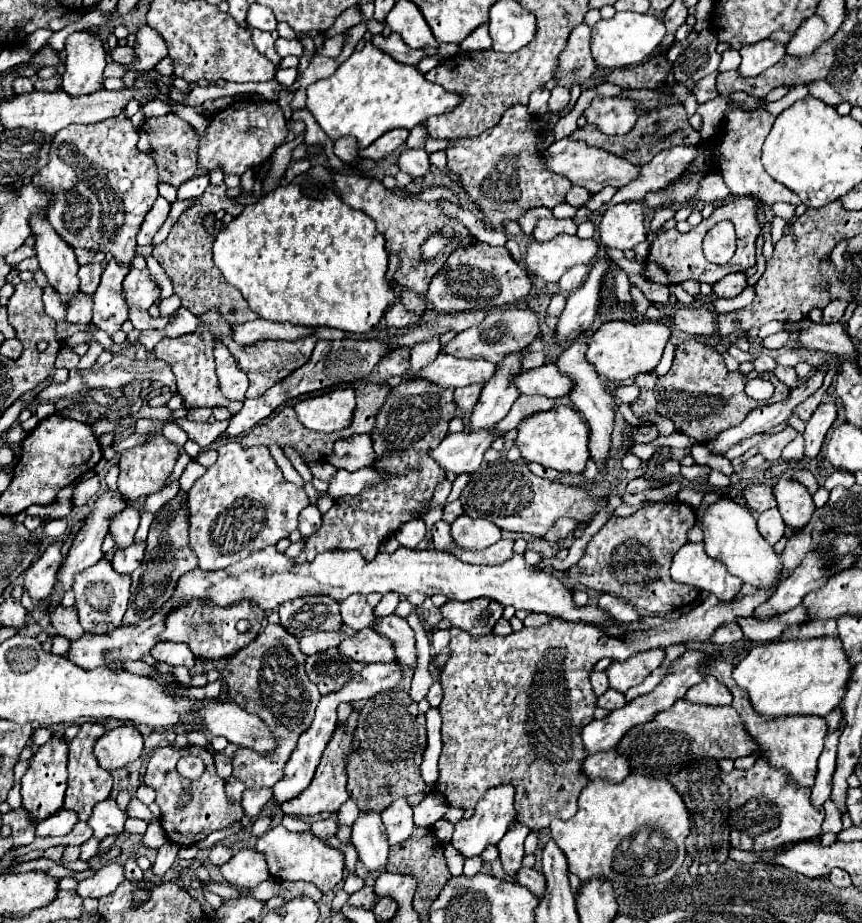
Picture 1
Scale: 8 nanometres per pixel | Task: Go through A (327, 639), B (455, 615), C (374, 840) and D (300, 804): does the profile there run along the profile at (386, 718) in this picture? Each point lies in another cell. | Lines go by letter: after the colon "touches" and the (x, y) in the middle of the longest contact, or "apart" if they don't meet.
A: apart
B: apart
C: touches (370, 811)
D: touches (349, 753)

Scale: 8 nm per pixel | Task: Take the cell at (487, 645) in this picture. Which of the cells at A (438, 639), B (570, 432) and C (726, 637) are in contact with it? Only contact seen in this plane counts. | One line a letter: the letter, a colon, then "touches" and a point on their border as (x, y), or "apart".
A: touches (449, 638)
B: apart
C: touches (720, 625)

